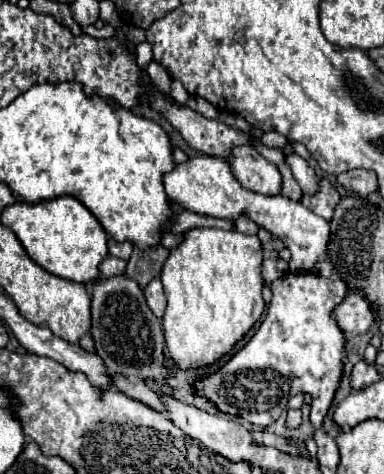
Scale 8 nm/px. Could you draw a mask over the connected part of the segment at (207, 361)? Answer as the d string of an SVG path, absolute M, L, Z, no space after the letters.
M194 228L184 234L184 242L170 252L164 270L162 284L168 300L166 312L162 316L164 338L170 352L170 358L182 370L202 368L218 362L224 354L228 354L238 340L246 336L246 332L256 324L256 320L264 312L262 300L262 245L256 234L242 234L236 230L220 230L220 228Z

